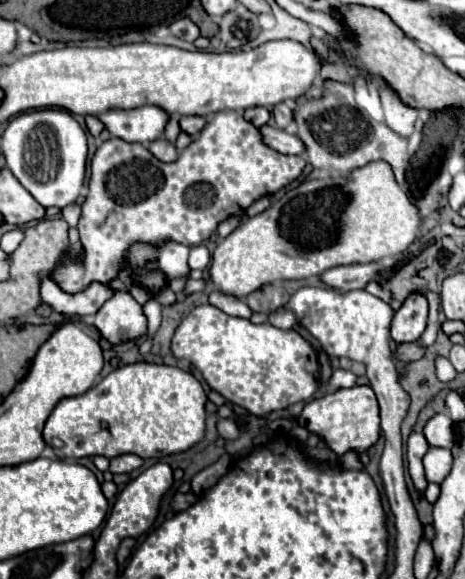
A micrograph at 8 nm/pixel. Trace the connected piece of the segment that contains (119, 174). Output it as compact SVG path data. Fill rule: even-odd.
M235 110L217 112L215 118L181 152L179 160L171 164L159 162L143 144L129 144L119 138L111 138L103 142L93 156L87 202L83 204L77 226L81 234L81 244L85 248L85 260L83 264L79 264L73 262L71 256L65 256L53 272L53 280L65 292L75 294L87 288L91 282L109 284L109 280L117 278L125 250L135 242L159 244L163 240L175 240L185 246L197 246L205 242L217 230L219 222L229 218L229 214L243 214L257 198L275 194L281 188L289 186L293 180L301 176L303 168L303 156L285 156L269 148L263 142L259 128L255 128L251 122L243 118L243 114Z

